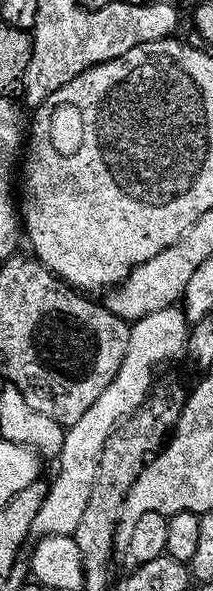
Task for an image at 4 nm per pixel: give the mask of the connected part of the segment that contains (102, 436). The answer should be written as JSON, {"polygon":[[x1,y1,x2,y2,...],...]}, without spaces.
{"polygon":[[179,307,158,310,158,314,150,314,150,318,137,320,131,325,131,330,130,350,126,350,126,362,122,362,118,378,114,378,114,382,106,386,106,394,102,394,102,398,98,398,98,402,90,406,90,411,64,433,56,481,48,484,46,502,42,502,38,518,34,518,32,531,37,537,75,537,78,526,82,526,86,506,90,506,90,493,94,490,94,478,98,478,98,466,102,462,102,450,106,450,106,442,121,425,148,403,157,383,156,371,167,360,185,355,190,325]]}

